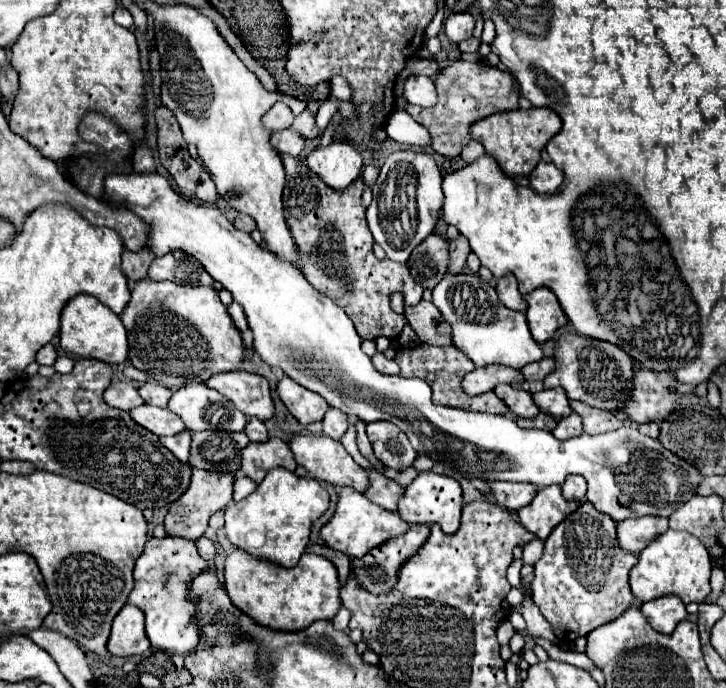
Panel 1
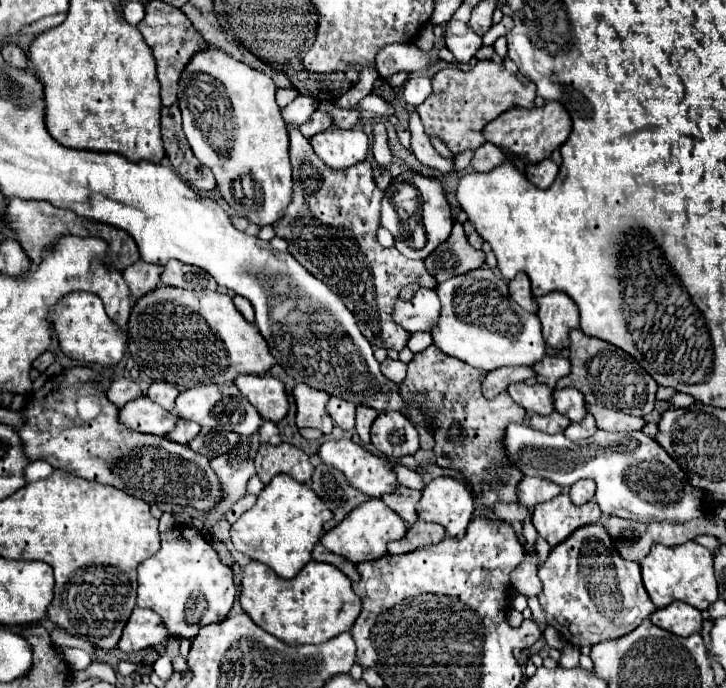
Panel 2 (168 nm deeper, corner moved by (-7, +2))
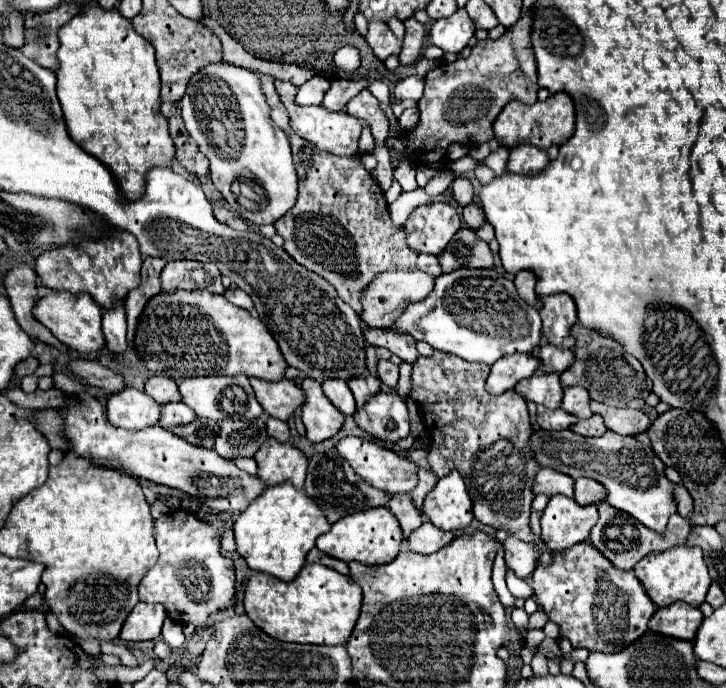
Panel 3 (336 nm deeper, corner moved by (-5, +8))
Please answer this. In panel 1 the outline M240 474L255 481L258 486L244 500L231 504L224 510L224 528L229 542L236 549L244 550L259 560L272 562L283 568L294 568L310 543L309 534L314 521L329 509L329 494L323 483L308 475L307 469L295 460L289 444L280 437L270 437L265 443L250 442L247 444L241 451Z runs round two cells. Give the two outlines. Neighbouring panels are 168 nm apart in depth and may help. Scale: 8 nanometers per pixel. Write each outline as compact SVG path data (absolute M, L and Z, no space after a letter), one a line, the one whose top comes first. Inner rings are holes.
M270 437L265 443L250 442L241 451L240 474L258 484L272 468L286 468L300 477L308 477L307 469L299 465L289 444L280 437Z
M272 468L253 493L244 500L229 505L224 510L225 533L227 533L229 542L236 549L244 550L250 556L272 562L283 568L294 568L306 551L308 543L310 543L309 534L314 521L327 512L329 501L329 494L321 481L314 480L310 476L297 476L293 472L287 471L286 468Z

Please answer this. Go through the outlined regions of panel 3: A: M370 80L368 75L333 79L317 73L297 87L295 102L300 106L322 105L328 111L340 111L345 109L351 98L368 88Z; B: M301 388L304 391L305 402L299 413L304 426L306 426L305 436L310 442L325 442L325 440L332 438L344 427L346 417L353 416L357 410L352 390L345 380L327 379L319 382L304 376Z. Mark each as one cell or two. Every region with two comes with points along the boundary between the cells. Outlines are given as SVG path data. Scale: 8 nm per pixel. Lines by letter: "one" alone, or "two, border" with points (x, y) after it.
A: two, border (331, 78), (330, 86), (323, 96), (321, 104)
B: two, border (320, 382), (323, 394), (346, 416)

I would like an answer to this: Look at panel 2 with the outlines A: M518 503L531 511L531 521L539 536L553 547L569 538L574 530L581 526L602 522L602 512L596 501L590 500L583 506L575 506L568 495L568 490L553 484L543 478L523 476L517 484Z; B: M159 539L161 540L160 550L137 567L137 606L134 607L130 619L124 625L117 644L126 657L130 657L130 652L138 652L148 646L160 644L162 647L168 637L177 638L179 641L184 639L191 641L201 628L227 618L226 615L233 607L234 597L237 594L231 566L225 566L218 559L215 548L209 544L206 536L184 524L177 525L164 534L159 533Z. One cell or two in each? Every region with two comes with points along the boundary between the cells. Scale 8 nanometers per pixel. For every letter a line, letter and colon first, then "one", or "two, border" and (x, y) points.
A: two, border (566, 490), (546, 501), (541, 501), (531, 511)
B: two, border (137, 606), (151, 609), (161, 619), (169, 636)

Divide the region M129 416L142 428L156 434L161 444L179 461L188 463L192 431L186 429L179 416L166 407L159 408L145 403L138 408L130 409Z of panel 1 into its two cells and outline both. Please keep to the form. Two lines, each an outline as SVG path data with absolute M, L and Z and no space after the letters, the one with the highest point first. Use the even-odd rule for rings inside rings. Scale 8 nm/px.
M143 403L138 408L130 409L129 416L139 426L156 434L157 437L171 436L186 430L183 420L166 407L159 408Z
M186 429L183 430L183 432L171 436L161 436L159 440L179 461L188 463L190 444L192 442L192 431Z

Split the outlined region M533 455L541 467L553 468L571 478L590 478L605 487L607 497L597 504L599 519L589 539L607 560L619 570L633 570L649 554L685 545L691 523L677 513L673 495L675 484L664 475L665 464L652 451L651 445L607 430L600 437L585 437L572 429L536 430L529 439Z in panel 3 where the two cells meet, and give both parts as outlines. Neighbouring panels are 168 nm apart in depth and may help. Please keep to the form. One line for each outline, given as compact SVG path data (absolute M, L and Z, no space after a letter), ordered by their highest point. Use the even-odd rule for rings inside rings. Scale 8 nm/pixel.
M572 429L561 431L536 430L529 439L533 455L541 467L553 468L571 478L590 478L605 487L605 501L613 508L625 512L650 528L664 535L669 518L677 514L677 501L673 495L675 484L664 475L665 464L652 451L651 445L607 430L600 437L585 437Z
M604 501L597 504L599 511L599 519L595 526L592 527L589 539L587 540L592 547L597 548L607 560L619 570L633 570L634 566L649 554L661 553L666 550L685 545L688 533L691 530L691 523L685 520L680 514L673 514L669 518L667 529L664 535L653 532L650 528L645 528L643 524L639 524L638 520L625 512L613 508L611 504Z

